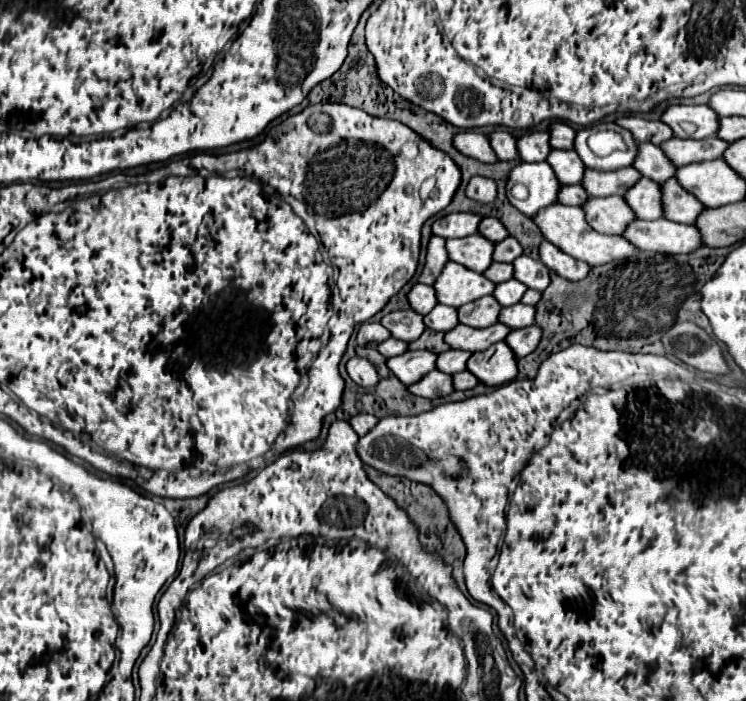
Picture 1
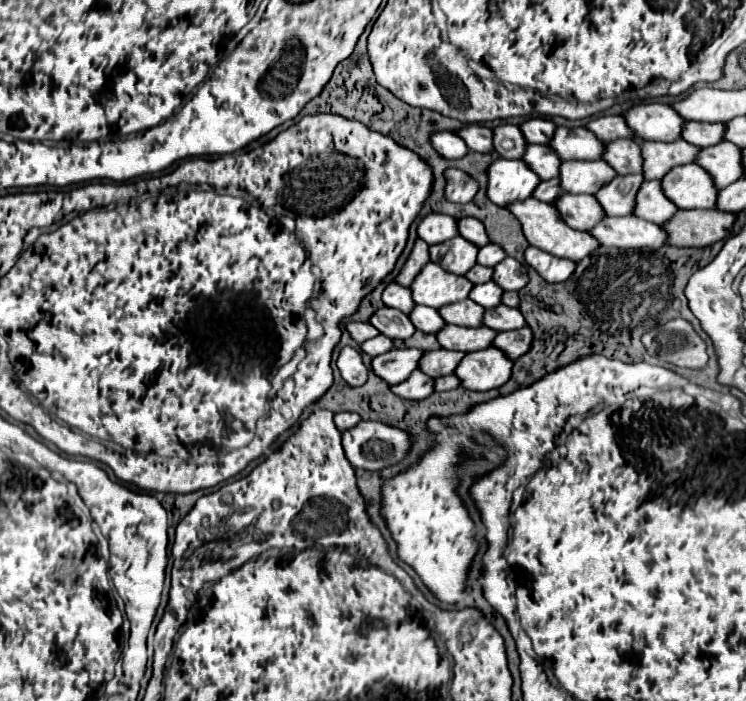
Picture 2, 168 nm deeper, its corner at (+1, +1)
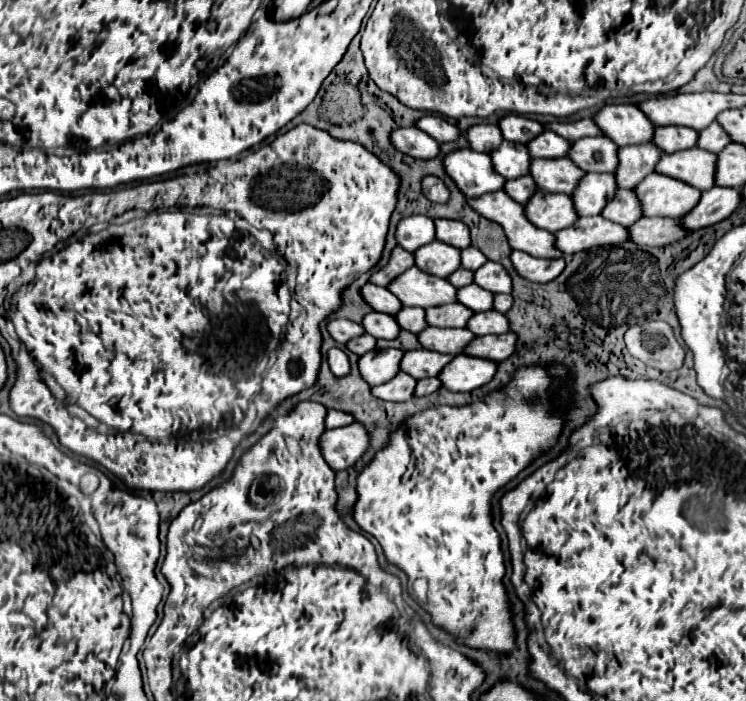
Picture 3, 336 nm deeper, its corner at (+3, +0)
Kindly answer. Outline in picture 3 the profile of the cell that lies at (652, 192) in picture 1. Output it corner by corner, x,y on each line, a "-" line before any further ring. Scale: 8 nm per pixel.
588,173
584,183
576,187
572,193
572,199
576,203
576,211
580,211
580,217
602,213
602,209
608,205
608,201
616,195
618,183
614,175
602,175
602,173

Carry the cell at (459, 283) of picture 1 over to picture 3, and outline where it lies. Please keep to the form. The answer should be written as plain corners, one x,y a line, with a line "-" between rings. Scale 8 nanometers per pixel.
410,267
398,279
388,285
388,289
400,297
402,305
408,307
436,307
446,303
456,303
456,287
448,279
432,277
418,267

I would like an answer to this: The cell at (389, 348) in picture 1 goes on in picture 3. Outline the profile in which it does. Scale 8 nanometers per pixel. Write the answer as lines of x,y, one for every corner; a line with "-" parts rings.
362,335
358,339
352,339
348,341
348,349
356,355
364,355
368,351
374,351
376,349
376,339
372,335

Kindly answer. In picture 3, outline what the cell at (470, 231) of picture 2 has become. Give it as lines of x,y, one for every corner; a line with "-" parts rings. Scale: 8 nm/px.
436,219
436,239
458,247
458,249
466,249
468,245
472,245
470,239
470,229
462,223
462,221
452,221
452,219

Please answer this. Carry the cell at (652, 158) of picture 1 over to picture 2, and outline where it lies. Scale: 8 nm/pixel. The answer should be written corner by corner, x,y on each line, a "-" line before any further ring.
618,138
606,144
606,154
602,160
612,166
618,174
642,174
640,144
628,138

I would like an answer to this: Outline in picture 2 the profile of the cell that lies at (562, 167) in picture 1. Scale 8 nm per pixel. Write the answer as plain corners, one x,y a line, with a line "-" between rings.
528,144
526,154
522,154
520,160
526,162
526,166
530,166
530,170
534,170
534,174
538,174
540,180
558,178
560,158
554,154
554,150
550,146

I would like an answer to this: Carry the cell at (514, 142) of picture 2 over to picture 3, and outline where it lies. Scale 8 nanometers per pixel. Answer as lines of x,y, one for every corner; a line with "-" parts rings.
474,125
466,131
470,147
480,153
492,153
502,141
502,131
498,125

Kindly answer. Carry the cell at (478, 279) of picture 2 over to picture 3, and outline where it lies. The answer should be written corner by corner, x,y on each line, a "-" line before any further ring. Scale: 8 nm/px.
460,267
460,269
454,271
454,275
448,277
448,281
450,281
456,289
466,287
466,285
474,283
474,271
468,271
468,269
462,269
462,267

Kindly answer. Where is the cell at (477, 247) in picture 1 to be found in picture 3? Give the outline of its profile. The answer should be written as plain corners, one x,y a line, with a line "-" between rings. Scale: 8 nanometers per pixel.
432,241
414,251
414,259
422,271
436,277
450,277
460,267
460,249
448,243

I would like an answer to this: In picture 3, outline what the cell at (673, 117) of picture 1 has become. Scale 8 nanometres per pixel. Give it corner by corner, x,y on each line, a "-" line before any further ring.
626,103
604,105
594,115
594,121
596,125
600,125
604,135
620,147
650,143
656,131
656,125
644,115
642,109

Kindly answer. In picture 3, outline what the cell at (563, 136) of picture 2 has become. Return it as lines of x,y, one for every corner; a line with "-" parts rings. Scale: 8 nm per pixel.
544,131
532,143
526,145
528,151
532,151
532,157
546,157
546,159
556,159
556,157
568,157
572,143
554,131

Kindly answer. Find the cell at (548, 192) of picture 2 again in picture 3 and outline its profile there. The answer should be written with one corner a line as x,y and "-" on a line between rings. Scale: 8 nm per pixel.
526,175
524,179
508,181
506,187
504,187
504,191
506,191
512,199
516,199
518,203
524,205
524,201
528,201
528,199
538,191
538,185
536,185
536,181
534,181
532,177

